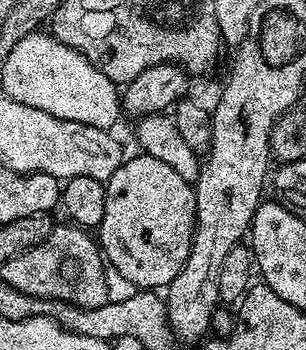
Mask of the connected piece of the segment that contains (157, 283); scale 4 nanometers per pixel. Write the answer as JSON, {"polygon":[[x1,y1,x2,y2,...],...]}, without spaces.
{"polygon":[[143,152,137,153,137,155,137,158,132,158,132,156,125,157,124,161,121,162,120,166,114,172,114,176,110,176,107,180,106,213,102,215,102,224,98,228,98,245,106,259,107,265,113,271,116,269,126,281,133,282,133,287,166,288,174,280,174,276,178,276,182,264,186,264,186,256,192,247,192,233,196,230,196,191,193,183,182,180,177,172,174,172,174,169,170,168,169,165]]}

